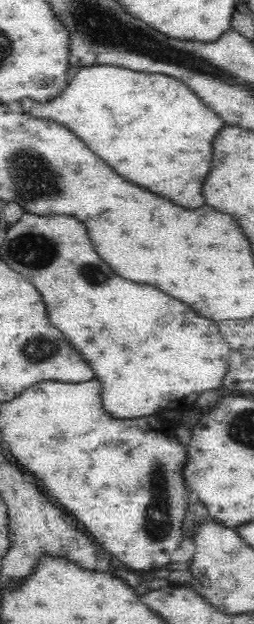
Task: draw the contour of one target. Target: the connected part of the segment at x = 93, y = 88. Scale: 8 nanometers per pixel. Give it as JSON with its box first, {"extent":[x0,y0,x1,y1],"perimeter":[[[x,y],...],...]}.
{"extent":[20,65,224,208],"perimeter":[[[92,65],[89,67],[82,67],[82,70],[74,76],[74,80],[69,80],[68,86],[64,89],[64,92],[61,92],[55,100],[52,100],[50,103],[42,104],[35,102],[33,99],[24,98],[20,102],[24,114],[28,114],[28,117],[34,117],[40,119],[46,119],[46,121],[58,122],[62,126],[66,126],[70,132],[74,132],[94,154],[98,154],[98,158],[102,158],[110,168],[114,168],[116,174],[120,174],[124,180],[152,192],[152,194],[158,194],[158,196],[164,196],[164,198],[170,198],[176,206],[182,206],[182,208],[200,208],[204,204],[204,198],[202,198],[202,182],[200,178],[206,178],[208,176],[208,170],[210,170],[210,162],[212,162],[212,150],[210,150],[210,144],[212,144],[212,138],[214,134],[224,126],[222,120],[212,112],[208,110],[200,98],[190,90],[189,86],[186,86],[186,83],[178,80],[177,78],[171,77],[166,74],[138,74],[133,70],[117,67],[117,66],[108,66],[108,65]]]}

